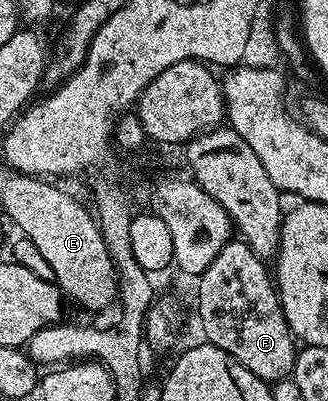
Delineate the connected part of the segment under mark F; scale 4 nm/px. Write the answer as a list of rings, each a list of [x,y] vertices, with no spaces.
[[[230,239],[225,243],[215,259],[210,263],[210,267],[206,267],[204,273],[199,274],[198,281],[200,286],[196,289],[196,313],[200,316],[200,329],[204,332],[203,340],[209,345],[218,347],[222,351],[226,351],[234,359],[238,359],[238,363],[242,363],[242,367],[246,367],[254,375],[258,375],[262,380],[269,383],[280,381],[282,378],[289,376],[292,368],[296,365],[296,354],[298,352],[298,341],[294,336],[292,329],[288,326],[288,320],[284,314],[284,309],[280,306],[280,295],[276,292],[273,274],[268,269],[265,262],[258,256],[254,255],[254,251],[242,239]]]

